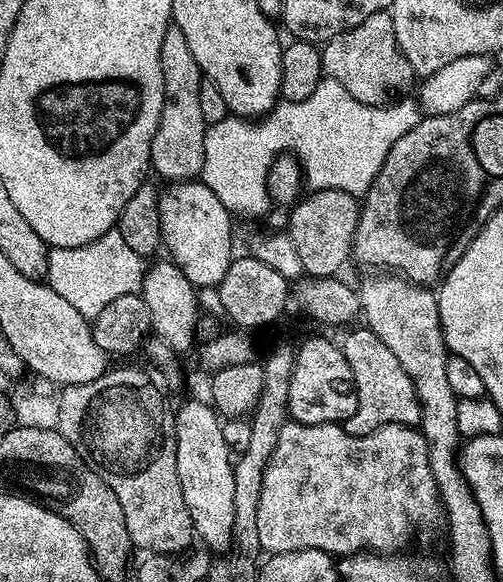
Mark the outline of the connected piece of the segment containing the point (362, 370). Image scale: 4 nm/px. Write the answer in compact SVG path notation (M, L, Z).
M365 327L351 328L346 338L341 338L342 354L352 367L352 375L358 392L356 411L346 418L344 428L352 435L368 435L385 425L417 426L422 420L420 403L414 390L414 380L400 365L400 359L384 347L384 343L372 330Z

